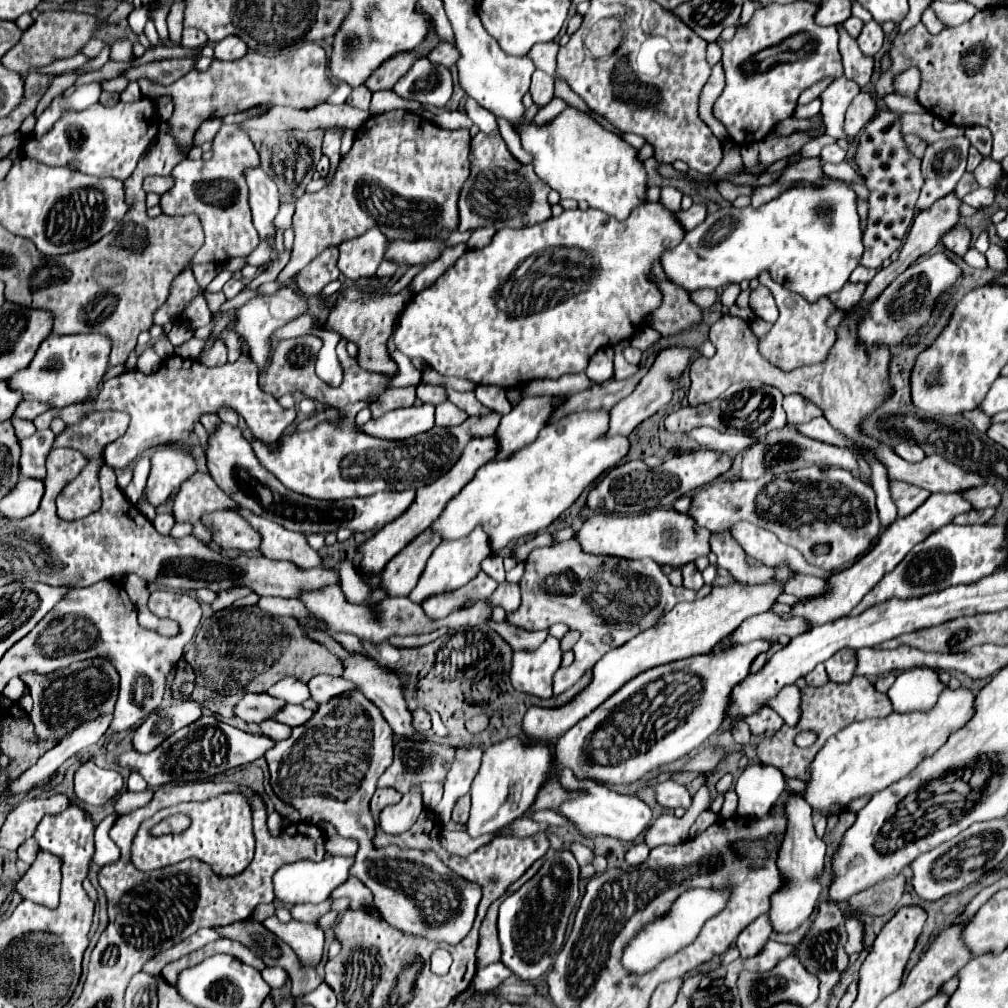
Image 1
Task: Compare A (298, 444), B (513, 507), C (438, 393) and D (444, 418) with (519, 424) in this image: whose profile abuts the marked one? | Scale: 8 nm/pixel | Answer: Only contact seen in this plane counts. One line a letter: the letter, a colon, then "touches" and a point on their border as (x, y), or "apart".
A: touches (497, 425)
B: touches (519, 449)
C: apart
D: apart

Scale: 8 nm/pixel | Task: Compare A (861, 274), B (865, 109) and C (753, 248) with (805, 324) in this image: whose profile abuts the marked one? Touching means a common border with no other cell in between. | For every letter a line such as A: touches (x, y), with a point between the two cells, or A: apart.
A: apart
B: apart
C: touches (790, 290)

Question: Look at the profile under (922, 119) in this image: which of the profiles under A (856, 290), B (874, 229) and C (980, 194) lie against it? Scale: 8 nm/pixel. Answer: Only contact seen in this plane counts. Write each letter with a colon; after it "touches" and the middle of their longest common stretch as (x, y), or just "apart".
A: apart
B: touches (900, 125)
C: apart

